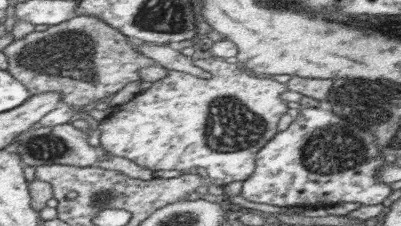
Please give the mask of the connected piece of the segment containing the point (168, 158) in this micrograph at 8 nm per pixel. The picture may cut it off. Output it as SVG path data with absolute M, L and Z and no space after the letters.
M208 57L205 59L197 59L193 62L200 67L203 71L207 72L209 76L207 78L197 78L197 76L186 74L179 71L167 71L167 76L161 78L161 80L155 80L145 90L140 91L134 98L131 98L129 102L121 104L117 108L113 109L113 112L104 120L97 124L97 130L99 130L99 143L105 153L109 153L113 157L125 158L135 164L148 168L151 171L154 170L178 170L183 174L197 174L204 178L206 182L223 187L235 180L245 180L254 169L255 154L259 152L259 148L264 146L275 135L275 124L281 119L281 116L287 112L287 106L283 100L279 100L279 94L285 92L285 84L279 84L275 80L269 80L269 76L260 76L259 80L255 76L249 76L243 72L243 69L239 67L239 63L227 63L224 59L216 57Z

